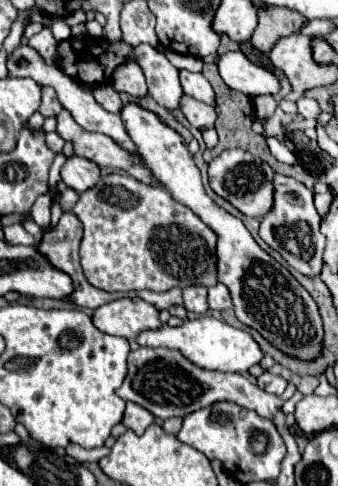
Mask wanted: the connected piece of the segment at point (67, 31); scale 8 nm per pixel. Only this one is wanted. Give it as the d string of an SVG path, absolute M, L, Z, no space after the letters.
M57 19L51 23L51 33L61 43L61 41L67 41L71 37L71 27L67 25L65 19Z

